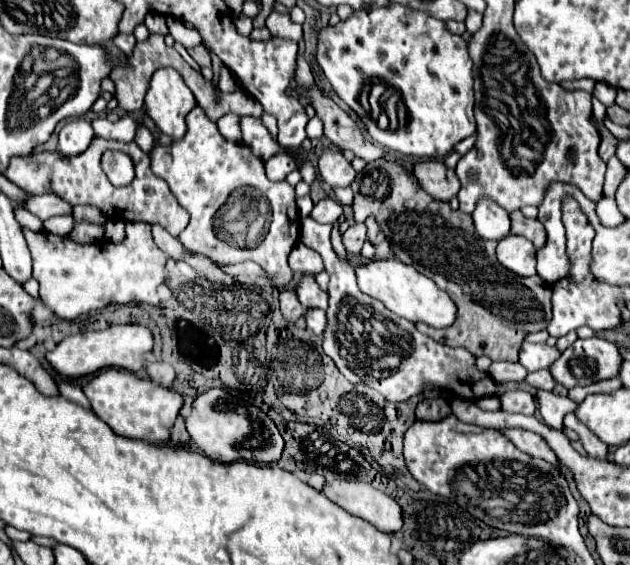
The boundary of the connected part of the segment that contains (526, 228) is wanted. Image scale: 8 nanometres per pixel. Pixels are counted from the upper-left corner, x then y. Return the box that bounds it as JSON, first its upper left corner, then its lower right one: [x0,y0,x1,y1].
[511,211,547,249]

